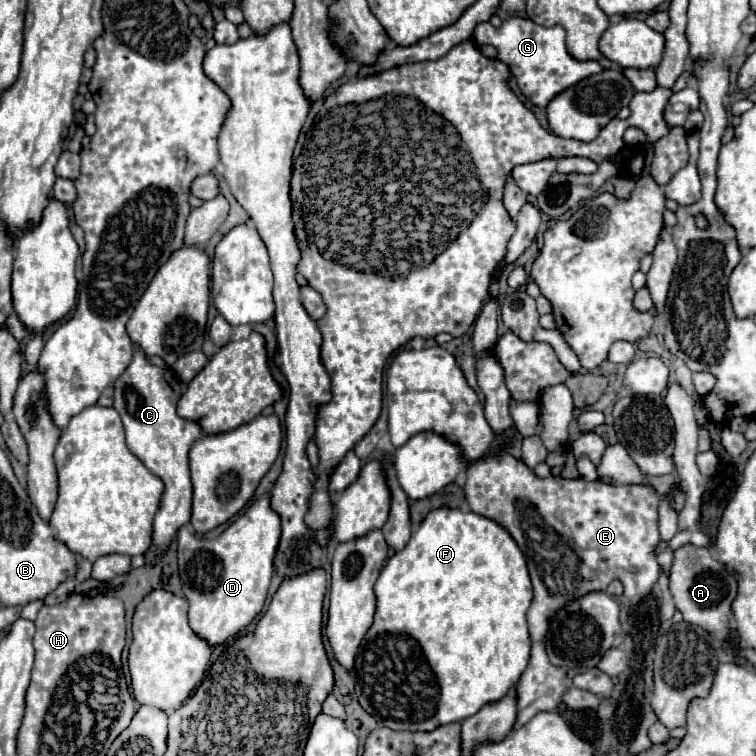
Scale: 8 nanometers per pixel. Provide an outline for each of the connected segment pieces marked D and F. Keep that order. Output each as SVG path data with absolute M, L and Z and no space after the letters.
M269 495L255 501L215 539L197 537L189 525L179 529L177 557L183 593L189 601L189 627L211 647L243 631L261 613L273 577L273 555L279 535L279 515L271 509Z
M435 509L431 511L419 529L411 535L409 543L397 551L393 557L387 559L385 567L381 569L381 575L375 583L375 595L377 595L377 611L375 611L375 623L367 631L365 639L361 641L361 647L355 657L355 693L359 699L359 705L379 721L379 725L385 725L393 731L425 731L431 729L431 725L447 725L453 721L461 721L477 713L483 705L495 703L507 695L511 687L519 681L521 673L525 671L529 663L529 631L527 631L527 619L525 613L531 605L533 589L531 579L527 571L525 557L513 537L495 521L481 517L477 513L463 513L459 509Z

